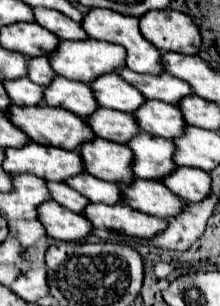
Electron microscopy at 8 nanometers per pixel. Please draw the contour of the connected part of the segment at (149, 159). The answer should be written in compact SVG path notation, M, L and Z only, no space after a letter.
M139 131L135 137L127 141L127 147L133 151L131 169L135 177L141 179L163 179L169 171L175 169L173 165L173 141L171 139L157 139L155 135L145 135Z

